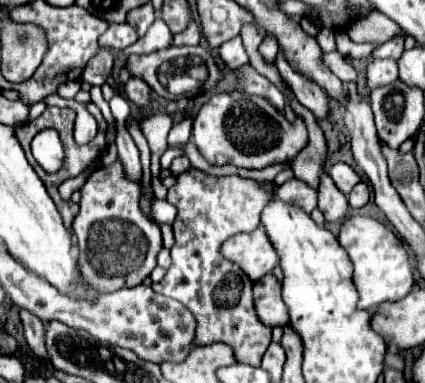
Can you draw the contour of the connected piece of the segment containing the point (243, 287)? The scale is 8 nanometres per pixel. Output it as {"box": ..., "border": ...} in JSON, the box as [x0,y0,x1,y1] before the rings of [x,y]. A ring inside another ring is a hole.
{"box":[153,168,271,366],"border":[[[189,168],[175,178],[175,184],[167,190],[167,200],[179,210],[173,224],[173,266],[161,282],[153,284],[153,290],[179,300],[193,312],[197,320],[197,346],[225,342],[233,346],[237,362],[261,366],[261,358],[271,344],[271,328],[261,324],[253,310],[253,282],[241,274],[239,266],[225,262],[219,248],[233,234],[251,232],[259,226],[259,216],[265,202],[269,202],[269,194],[241,176],[211,176]]]}

